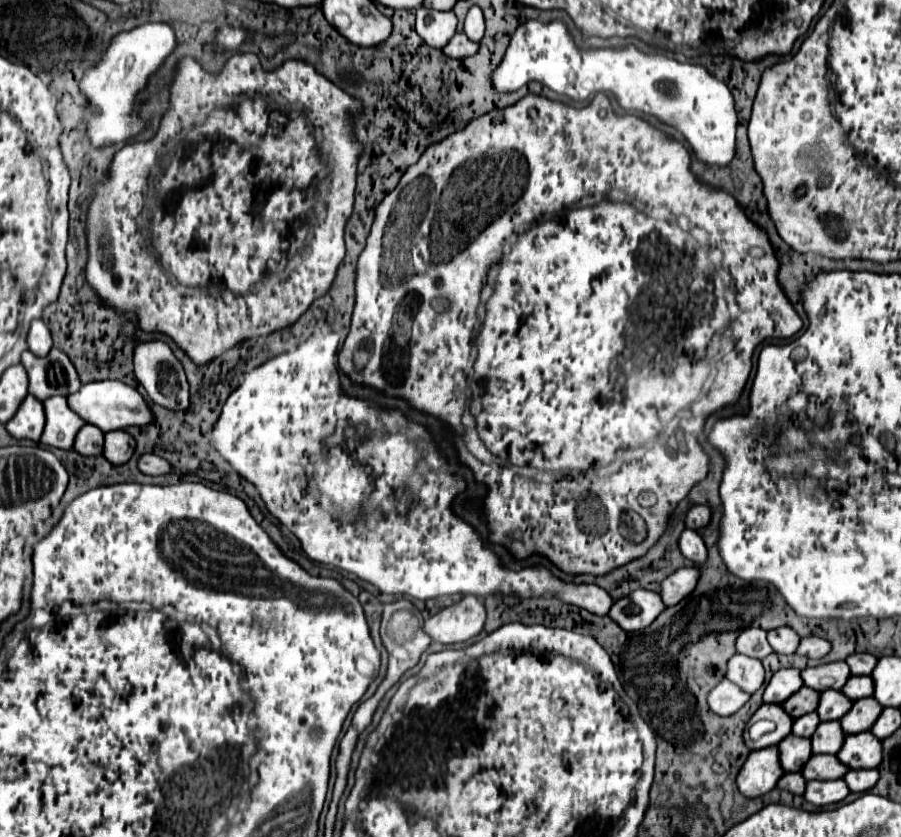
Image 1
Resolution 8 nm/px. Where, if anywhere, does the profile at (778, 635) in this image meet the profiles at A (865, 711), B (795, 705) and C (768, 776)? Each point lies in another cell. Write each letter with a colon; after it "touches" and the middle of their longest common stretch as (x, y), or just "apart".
A: apart
B: apart
C: apart

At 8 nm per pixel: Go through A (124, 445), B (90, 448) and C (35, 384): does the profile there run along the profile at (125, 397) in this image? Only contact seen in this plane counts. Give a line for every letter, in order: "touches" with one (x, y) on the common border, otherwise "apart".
A: touches (114, 430)
B: touches (96, 426)
C: touches (74, 391)

